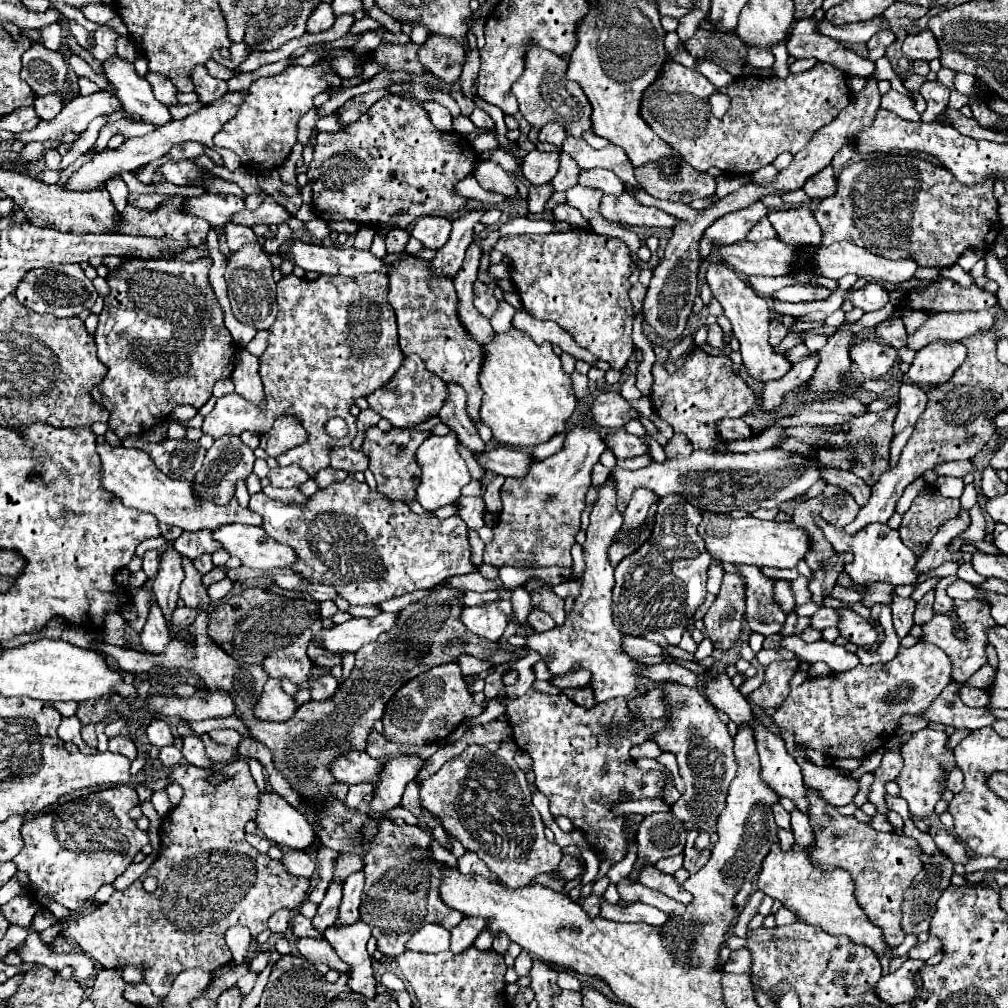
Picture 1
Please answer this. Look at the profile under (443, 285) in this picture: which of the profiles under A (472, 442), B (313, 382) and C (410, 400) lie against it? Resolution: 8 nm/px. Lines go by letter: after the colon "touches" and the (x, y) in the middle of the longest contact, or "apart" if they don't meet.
A: touches (466, 399)
B: touches (395, 318)
C: touches (427, 367)

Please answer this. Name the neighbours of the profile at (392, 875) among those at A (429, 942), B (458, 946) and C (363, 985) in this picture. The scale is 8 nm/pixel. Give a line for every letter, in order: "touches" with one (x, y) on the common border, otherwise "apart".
A: touches (422, 927)
B: touches (456, 924)
C: touches (368, 925)

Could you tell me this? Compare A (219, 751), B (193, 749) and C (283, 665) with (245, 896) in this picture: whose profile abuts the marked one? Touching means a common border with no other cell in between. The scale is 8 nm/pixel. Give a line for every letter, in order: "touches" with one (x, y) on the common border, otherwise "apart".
A: touches (228, 763)
B: touches (200, 767)
C: apart

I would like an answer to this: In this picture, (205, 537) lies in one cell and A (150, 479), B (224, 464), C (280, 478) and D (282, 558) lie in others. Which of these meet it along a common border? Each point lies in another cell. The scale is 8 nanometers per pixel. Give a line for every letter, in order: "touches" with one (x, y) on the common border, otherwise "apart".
A: touches (198, 530)
B: apart
C: apart
D: touches (215, 539)

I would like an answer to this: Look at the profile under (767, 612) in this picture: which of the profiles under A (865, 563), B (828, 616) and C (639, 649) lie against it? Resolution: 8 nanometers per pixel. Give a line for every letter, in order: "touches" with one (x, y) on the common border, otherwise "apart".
A: apart
B: apart
C: apart

